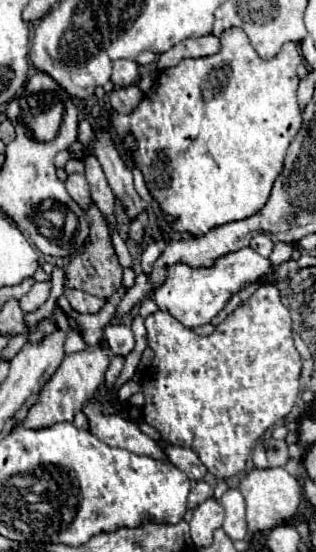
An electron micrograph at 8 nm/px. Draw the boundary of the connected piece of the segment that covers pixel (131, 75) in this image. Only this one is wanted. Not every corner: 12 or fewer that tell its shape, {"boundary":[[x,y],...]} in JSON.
{"boundary":[[129,59],[113,65],[111,81],[129,87],[139,79],[139,65]]}

